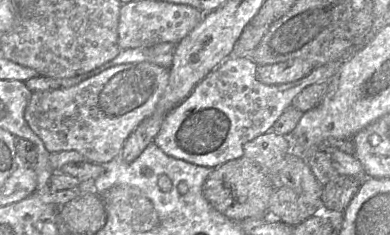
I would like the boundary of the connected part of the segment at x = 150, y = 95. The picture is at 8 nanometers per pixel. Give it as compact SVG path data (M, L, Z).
M149 60L114 65L71 87L32 92L24 117L50 154L74 150L87 162L106 164L120 154L133 130L154 112L169 80L170 69Z

